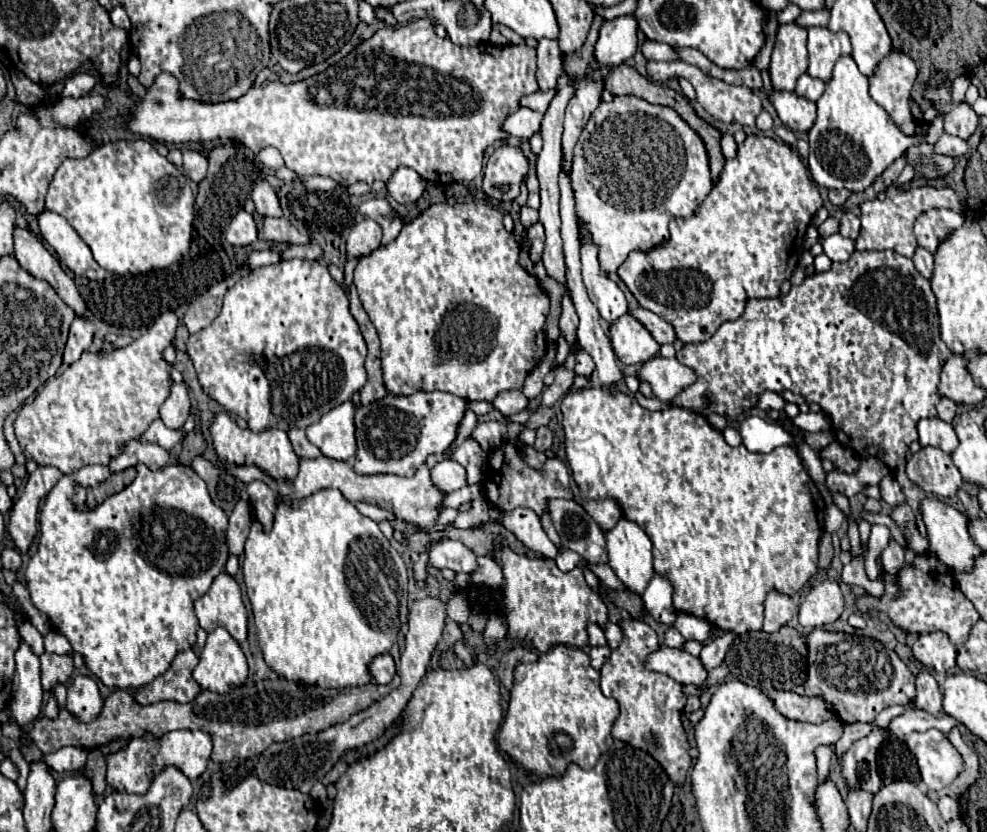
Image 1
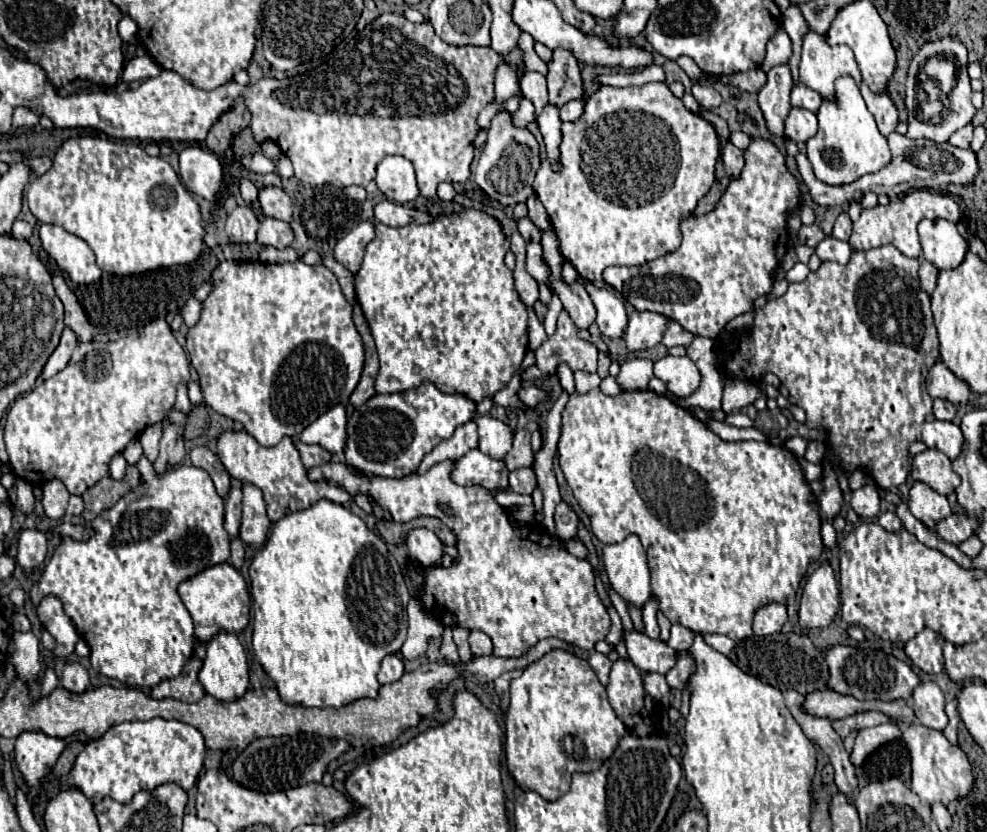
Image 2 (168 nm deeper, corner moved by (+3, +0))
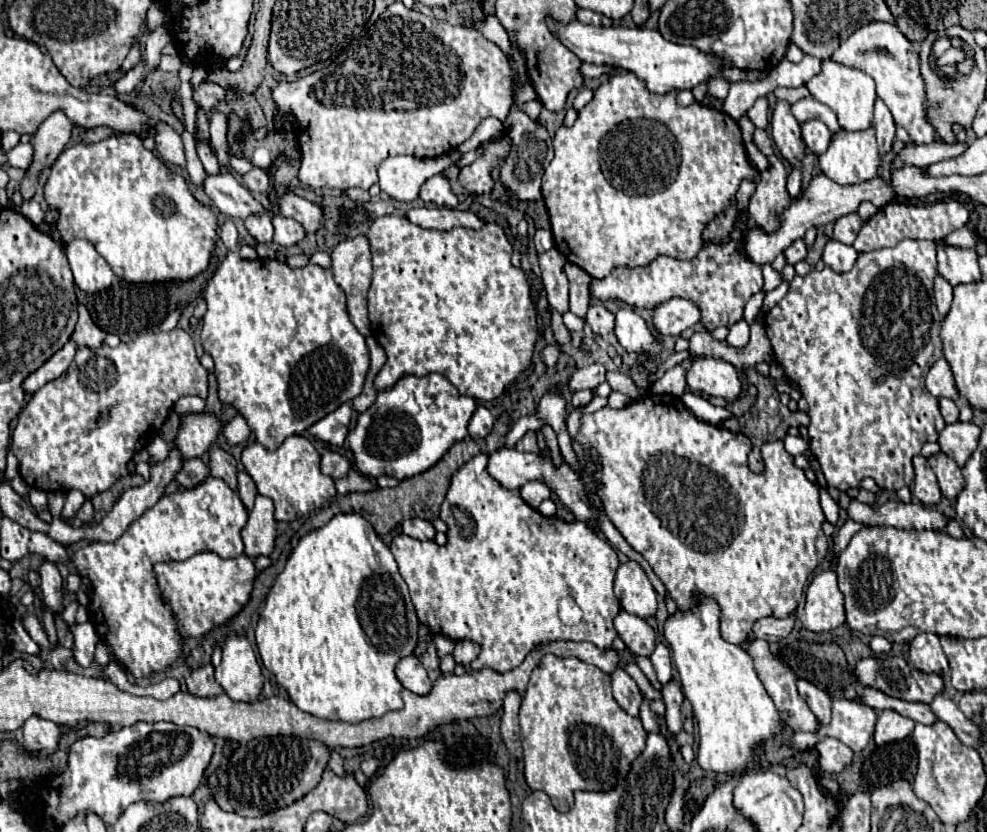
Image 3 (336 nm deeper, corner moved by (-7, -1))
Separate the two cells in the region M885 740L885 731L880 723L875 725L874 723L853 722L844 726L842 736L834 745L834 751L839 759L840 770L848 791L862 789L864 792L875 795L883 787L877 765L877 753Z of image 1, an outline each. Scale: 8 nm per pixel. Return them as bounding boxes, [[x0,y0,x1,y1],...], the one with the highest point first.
[[834,722,883,759],[839,731,885,795]]

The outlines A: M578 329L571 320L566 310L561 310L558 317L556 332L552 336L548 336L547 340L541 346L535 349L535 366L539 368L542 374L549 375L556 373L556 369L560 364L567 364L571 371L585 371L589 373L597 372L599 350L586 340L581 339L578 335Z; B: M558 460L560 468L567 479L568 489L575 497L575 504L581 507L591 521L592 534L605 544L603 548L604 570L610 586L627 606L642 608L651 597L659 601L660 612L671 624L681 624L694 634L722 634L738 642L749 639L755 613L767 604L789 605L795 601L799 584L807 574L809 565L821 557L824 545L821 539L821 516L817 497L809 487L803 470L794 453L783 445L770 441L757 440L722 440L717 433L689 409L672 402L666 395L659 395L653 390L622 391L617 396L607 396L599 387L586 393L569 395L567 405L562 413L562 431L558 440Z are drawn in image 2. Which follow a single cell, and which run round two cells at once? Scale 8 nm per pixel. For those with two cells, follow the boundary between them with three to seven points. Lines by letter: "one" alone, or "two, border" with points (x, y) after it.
A: one
B: two, border (605, 545), (616, 543), (629, 534), (634, 534), (638, 538), (646, 557), (652, 596)

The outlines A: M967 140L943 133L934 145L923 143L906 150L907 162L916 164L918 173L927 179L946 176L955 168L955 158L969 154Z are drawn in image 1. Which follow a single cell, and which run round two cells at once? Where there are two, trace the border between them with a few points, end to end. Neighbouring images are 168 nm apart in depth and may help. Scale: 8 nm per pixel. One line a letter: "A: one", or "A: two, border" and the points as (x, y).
A: two, border (933, 145), (932, 149), (935, 152), (950, 155), (954, 158)

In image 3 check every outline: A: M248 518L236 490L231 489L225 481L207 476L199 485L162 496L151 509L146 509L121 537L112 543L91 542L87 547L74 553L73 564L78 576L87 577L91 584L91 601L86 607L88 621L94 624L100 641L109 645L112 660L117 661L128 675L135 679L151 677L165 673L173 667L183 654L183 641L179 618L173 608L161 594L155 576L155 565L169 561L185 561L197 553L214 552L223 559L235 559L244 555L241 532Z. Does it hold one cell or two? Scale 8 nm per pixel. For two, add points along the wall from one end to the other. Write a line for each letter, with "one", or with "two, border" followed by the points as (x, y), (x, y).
A: one

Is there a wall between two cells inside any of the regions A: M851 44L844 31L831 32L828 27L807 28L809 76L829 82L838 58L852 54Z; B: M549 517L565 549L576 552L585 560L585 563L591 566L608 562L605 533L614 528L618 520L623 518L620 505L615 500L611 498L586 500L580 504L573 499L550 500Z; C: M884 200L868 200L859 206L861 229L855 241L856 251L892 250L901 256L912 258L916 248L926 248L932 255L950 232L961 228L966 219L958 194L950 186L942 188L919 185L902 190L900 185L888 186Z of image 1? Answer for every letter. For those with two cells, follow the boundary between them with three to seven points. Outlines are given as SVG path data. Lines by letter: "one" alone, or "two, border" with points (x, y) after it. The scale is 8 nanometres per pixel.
A: one
B: two, border (580, 503), (581, 507), (605, 532)
C: two, border (961, 213), (947, 207), (931, 207), (926, 209), (912, 225), (912, 232), (918, 245)

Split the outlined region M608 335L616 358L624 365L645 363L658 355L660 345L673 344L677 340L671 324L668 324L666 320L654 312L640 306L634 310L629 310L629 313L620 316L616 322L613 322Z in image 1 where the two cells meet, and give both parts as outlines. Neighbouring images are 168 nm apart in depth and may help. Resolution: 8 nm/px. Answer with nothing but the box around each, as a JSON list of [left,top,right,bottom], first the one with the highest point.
[[629,306,677,344],[608,313,661,365]]

